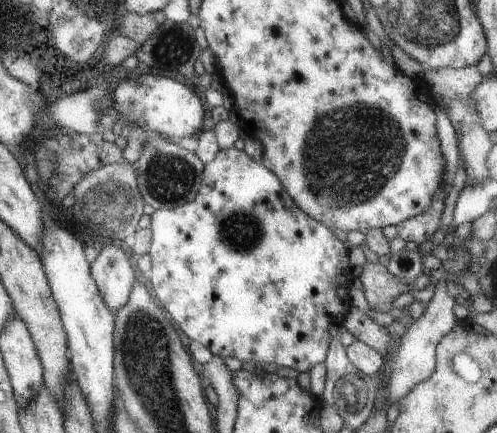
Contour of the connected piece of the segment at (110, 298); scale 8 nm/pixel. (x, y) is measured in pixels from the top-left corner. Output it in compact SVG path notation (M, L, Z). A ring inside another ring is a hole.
M104 246L90 269L106 305L116 312L127 302L132 284L138 279L138 272L131 266L131 258L123 246Z

